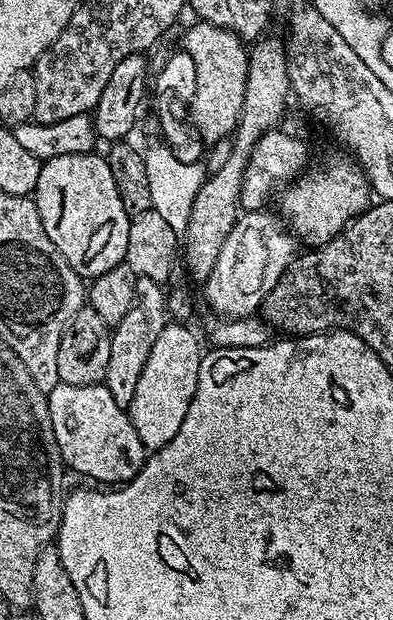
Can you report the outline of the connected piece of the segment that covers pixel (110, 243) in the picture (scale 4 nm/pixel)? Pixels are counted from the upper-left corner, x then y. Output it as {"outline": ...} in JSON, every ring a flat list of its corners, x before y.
{"outline":[[103,154,43,160,34,198,46,237,54,241,58,253,66,257,70,269,77,271,81,279,91,281,125,262,130,216,122,205,122,197,118,197,114,173,110,173,110,165]]}

